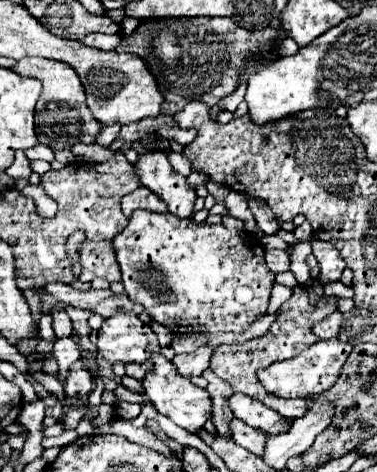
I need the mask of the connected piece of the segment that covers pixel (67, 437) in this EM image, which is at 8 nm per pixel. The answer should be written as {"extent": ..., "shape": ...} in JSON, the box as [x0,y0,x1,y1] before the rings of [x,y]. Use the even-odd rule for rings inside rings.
{"extent":[41,430,79,449],"shape":[[[67,430],[59,437],[44,437],[41,445],[43,449],[48,449],[55,446],[63,447],[73,443],[77,437],[79,437],[79,435],[77,435],[75,430]]]}

